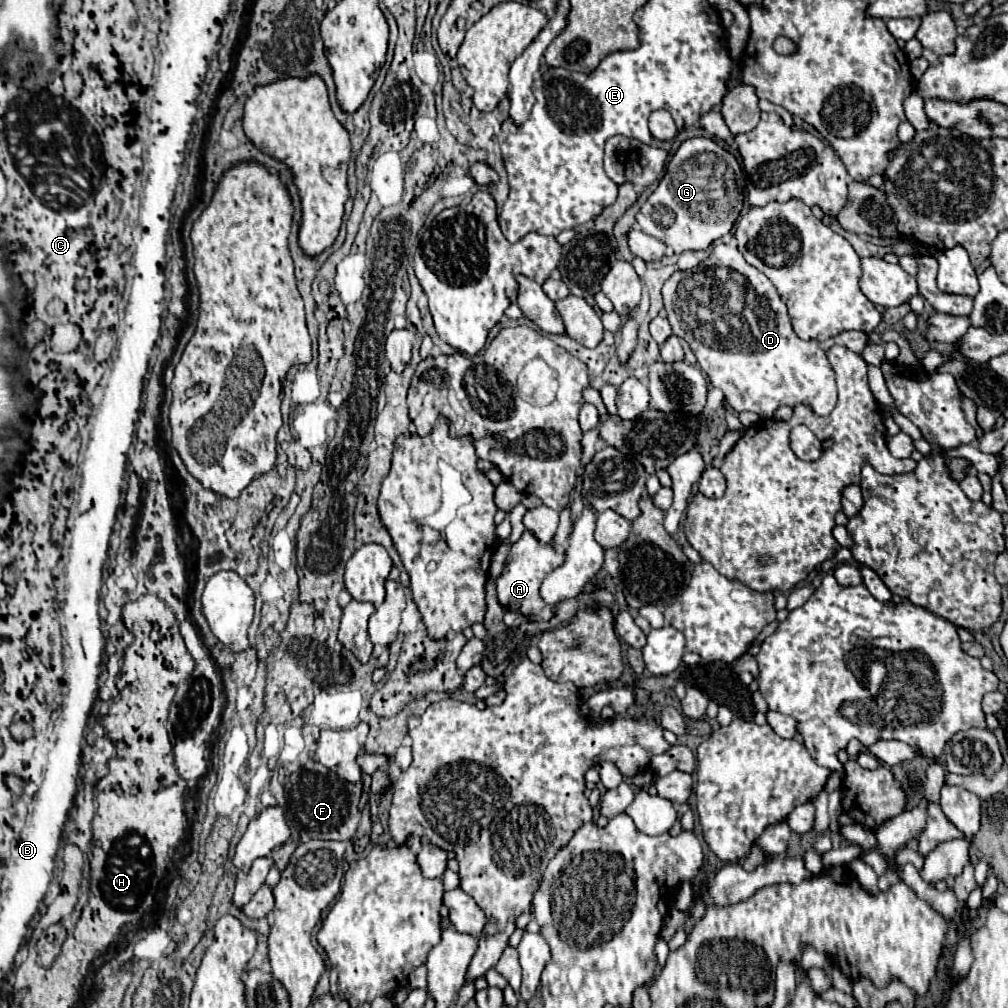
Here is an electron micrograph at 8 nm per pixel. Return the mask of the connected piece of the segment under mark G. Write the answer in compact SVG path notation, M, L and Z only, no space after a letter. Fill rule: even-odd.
M690 138L682 142L668 162L658 188L636 214L638 228L662 240L676 254L686 250L706 250L714 240L732 230L742 210L744 196L736 182L738 170L736 158L718 142L710 138Z

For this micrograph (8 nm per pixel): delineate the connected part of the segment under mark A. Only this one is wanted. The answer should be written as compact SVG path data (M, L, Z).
M526 530L522 534L522 538L512 544L508 558L506 558L506 564L504 564L504 570L502 570L502 576L496 580L500 604L506 610L512 610L512 612L526 616L526 620L530 620L530 622L552 620L556 614L556 608L546 606L546 602L542 602L540 584L546 578L546 574L550 574L550 570L556 570L558 566L562 566L562 558L564 558L564 554L554 550L552 544L538 542L538 538L534 538L534 534L530 534L530 530Z

